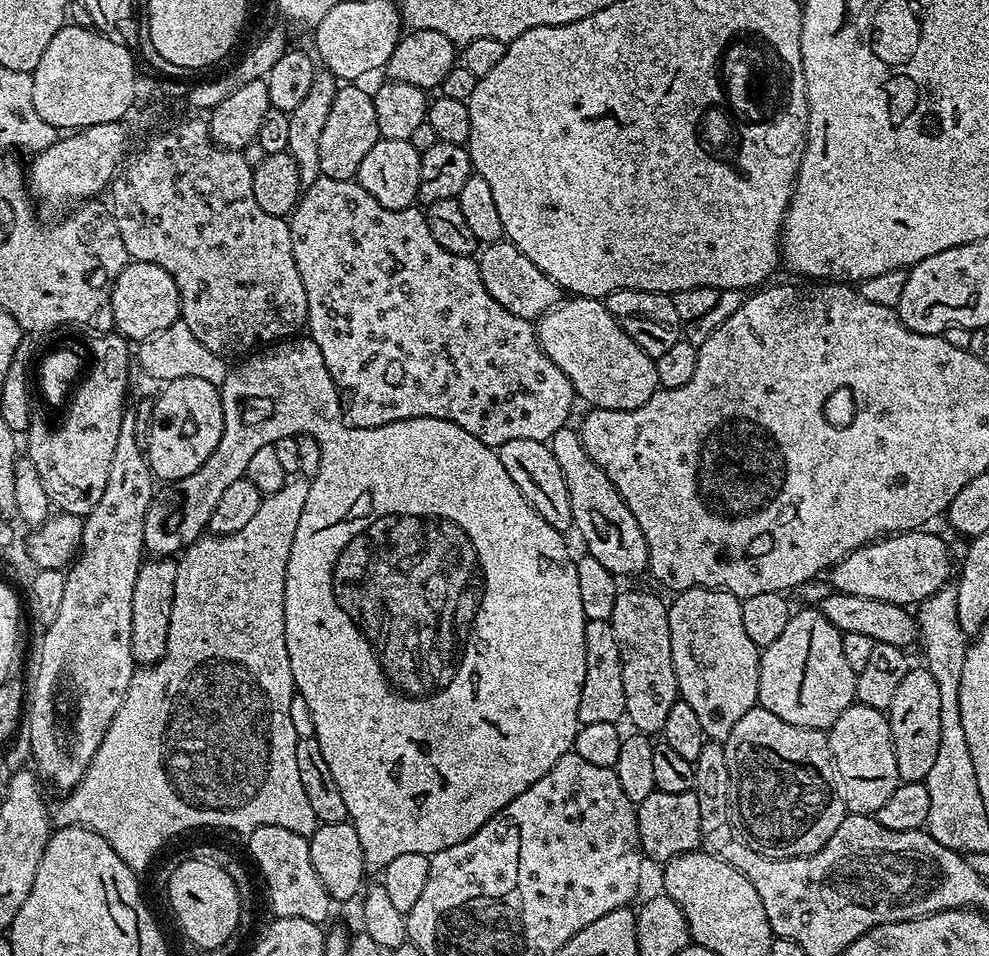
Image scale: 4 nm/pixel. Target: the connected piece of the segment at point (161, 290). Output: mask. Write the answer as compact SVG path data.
M132 260L124 267L122 274L112 283L110 313L116 323L115 331L129 342L150 339L156 332L165 330L180 320L180 295L178 286L162 266L150 262Z

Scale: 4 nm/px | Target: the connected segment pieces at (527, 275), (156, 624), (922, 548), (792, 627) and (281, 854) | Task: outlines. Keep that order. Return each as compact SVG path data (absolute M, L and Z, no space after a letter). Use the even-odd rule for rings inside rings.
M489 244L483 251L478 256L482 286L486 286L490 298L494 298L498 306L506 306L506 310L518 318L536 322L560 303L561 288L546 274L542 274L542 270L538 270L538 266L534 266L534 262L530 262L530 258L526 258L526 254L519 252L513 244Z
M172 558L145 559L138 570L138 578L134 578L134 598L130 598L130 646L137 665L157 664L166 654L177 578L178 563Z
M913 530L897 532L877 539L870 544L863 544L853 552L843 556L830 569L830 583L837 592L858 594L858 598L878 598L882 602L894 602L905 606L919 606L926 598L930 598L939 588L949 583L954 576L952 556L948 553L948 544L940 536L929 530Z
M804 606L799 610L801 612L793 611L789 615L786 630L782 630L782 634L778 634L778 638L760 653L758 704L770 710L770 714L778 714L782 722L790 722L790 726L827 730L856 700L857 673L850 670L846 662L842 634L820 613L819 607Z
M259 826L246 836L248 852L254 863L260 867L260 876L268 887L268 900L276 911L277 917L306 918L306 922L318 925L325 923L328 911L334 907L334 901L328 895L326 886L322 886L322 878L318 878L318 870L314 870L314 862L310 862L309 837L299 836L283 826Z

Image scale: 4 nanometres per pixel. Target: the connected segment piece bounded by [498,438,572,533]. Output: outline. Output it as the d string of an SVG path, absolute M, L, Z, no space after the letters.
M514 438L501 444L499 449L502 466L510 474L514 486L522 490L522 498L530 502L532 509L554 530L567 533L572 528L572 511L570 510L570 490L566 490L566 481L562 478L562 469L554 459L551 447L545 441L534 438Z

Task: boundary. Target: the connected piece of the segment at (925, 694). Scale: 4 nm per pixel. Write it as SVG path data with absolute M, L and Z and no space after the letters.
M923 666L909 667L906 678L902 678L902 683L894 693L894 702L890 702L886 710L894 746L894 762L898 762L901 781L927 781L938 755L938 737L942 735L939 712L940 691L938 682L934 682L934 674L930 674Z

